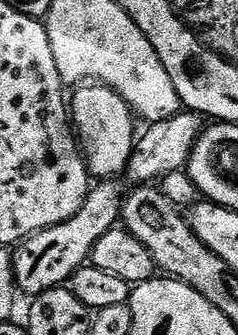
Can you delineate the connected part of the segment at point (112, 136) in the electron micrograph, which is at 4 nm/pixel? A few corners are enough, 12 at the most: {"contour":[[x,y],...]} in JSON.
{"contour":[[84,84],[70,126],[89,175],[115,175],[133,151],[134,116]]}

